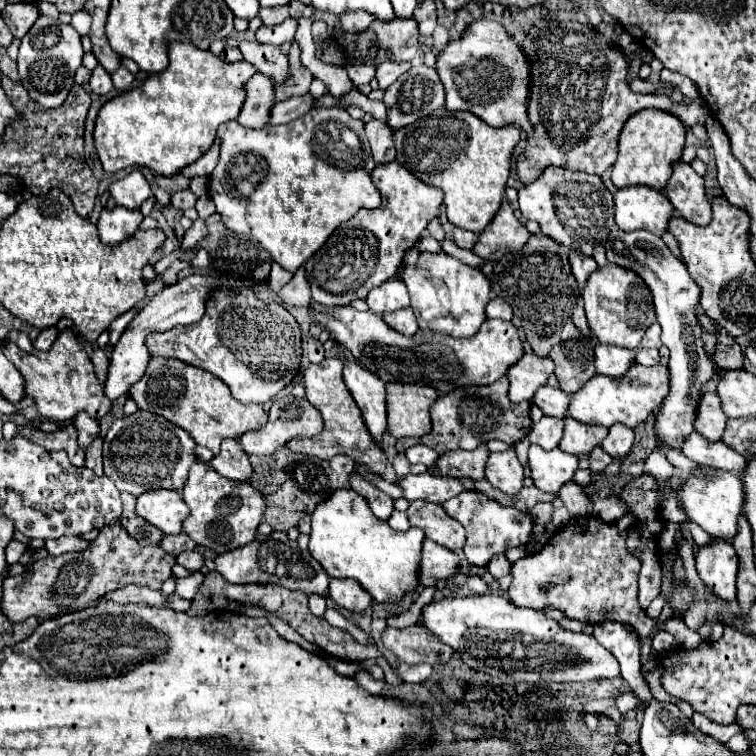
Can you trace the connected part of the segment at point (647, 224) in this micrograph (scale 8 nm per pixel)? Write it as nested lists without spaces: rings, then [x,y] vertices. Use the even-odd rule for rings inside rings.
[[[626,186],[614,194],[614,216],[620,230],[648,230],[662,236],[672,216],[672,204],[656,188]]]

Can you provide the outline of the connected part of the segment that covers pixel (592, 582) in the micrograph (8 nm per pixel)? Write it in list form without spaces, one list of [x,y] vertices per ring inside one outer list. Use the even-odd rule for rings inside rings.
[[[616,522],[606,524],[606,528],[602,528],[598,534],[590,534],[590,542],[588,538],[582,538],[586,542],[578,542],[578,544],[570,544],[570,552],[568,550],[554,550],[554,544],[546,544],[540,552],[534,554],[526,554],[522,560],[516,560],[512,566],[512,584],[508,588],[508,596],[510,600],[520,606],[520,608],[532,608],[532,610],[542,610],[546,606],[550,608],[558,608],[566,618],[572,620],[580,620],[584,624],[600,624],[600,622],[620,622],[626,624],[630,628],[636,630],[636,634],[640,636],[640,662],[648,664],[650,662],[650,654],[652,654],[652,636],[656,632],[670,632],[674,634],[674,638],[678,640],[680,646],[684,648],[696,648],[700,646],[702,638],[698,632],[690,630],[682,618],[678,616],[670,616],[666,620],[660,618],[650,618],[646,614],[646,610],[640,608],[638,604],[638,574],[642,568],[640,558],[628,550],[626,540],[630,536],[630,528],[628,530],[618,530]]]

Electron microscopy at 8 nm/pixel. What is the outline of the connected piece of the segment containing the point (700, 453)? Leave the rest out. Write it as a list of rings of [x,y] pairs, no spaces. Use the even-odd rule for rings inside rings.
[[[692,432],[684,438],[680,446],[682,454],[700,466],[710,466],[710,468],[722,468],[730,472],[740,472],[746,466],[746,458],[736,454],[732,448],[728,448],[724,442],[710,442],[702,438],[698,432]]]

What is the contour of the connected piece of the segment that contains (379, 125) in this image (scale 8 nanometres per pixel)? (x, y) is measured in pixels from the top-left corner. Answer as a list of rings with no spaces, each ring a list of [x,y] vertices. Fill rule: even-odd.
[[[372,118],[370,122],[366,122],[364,130],[366,130],[366,138],[368,138],[368,142],[370,142],[372,156],[374,156],[376,164],[392,162],[392,160],[396,158],[396,148],[394,148],[394,138],[392,138],[394,134],[392,134],[392,130],[390,130],[384,122],[380,122],[380,120],[376,120],[376,118]]]

